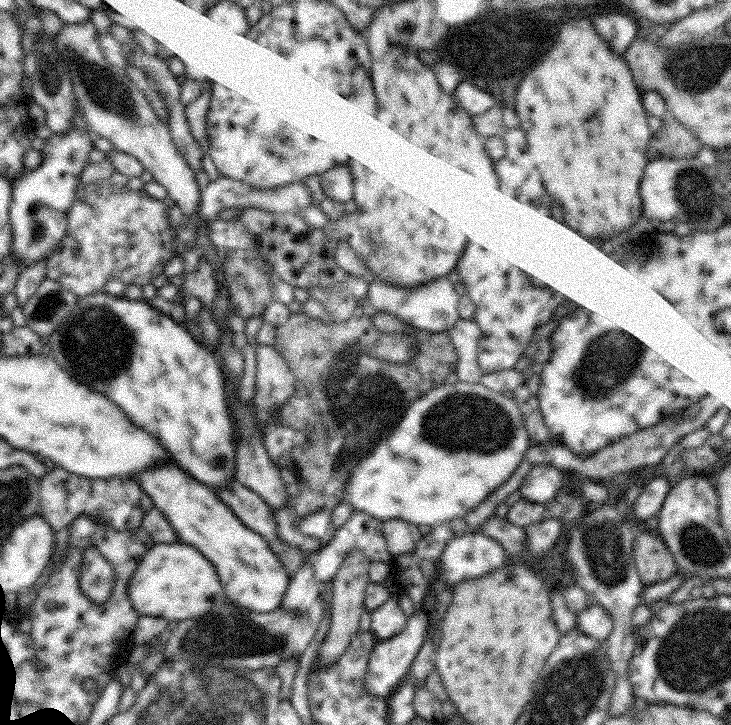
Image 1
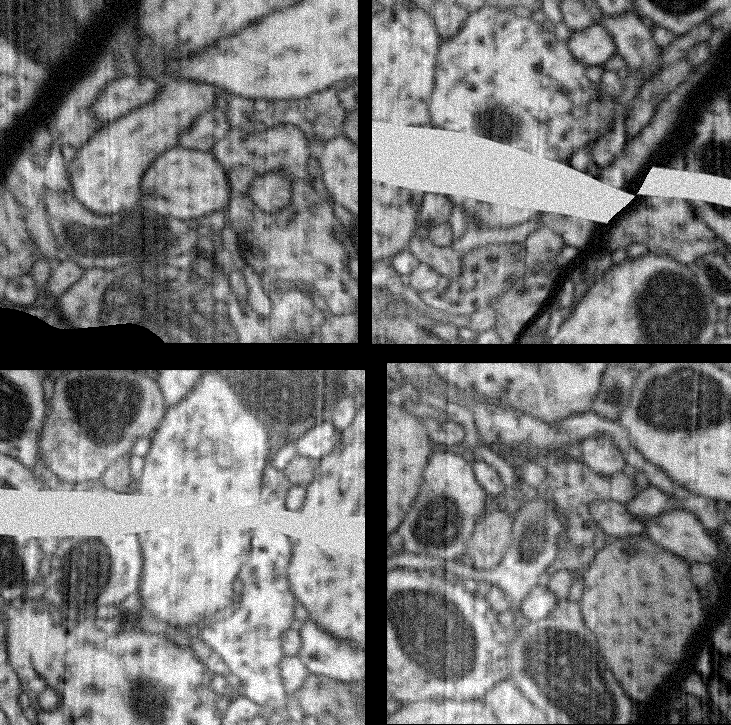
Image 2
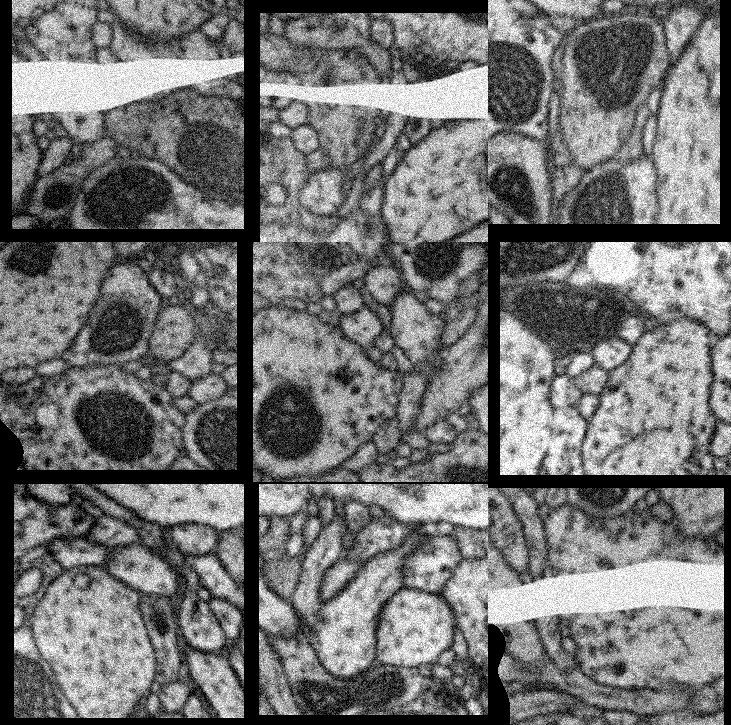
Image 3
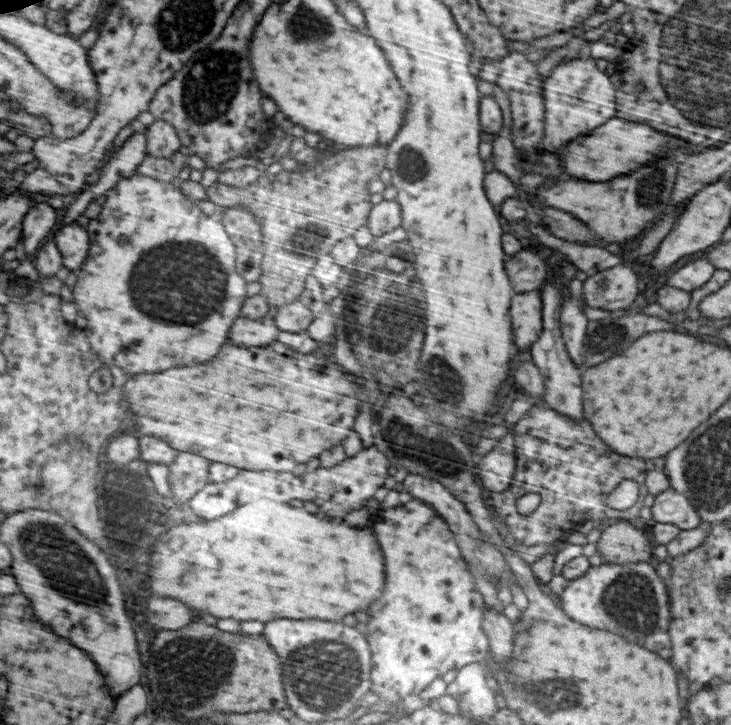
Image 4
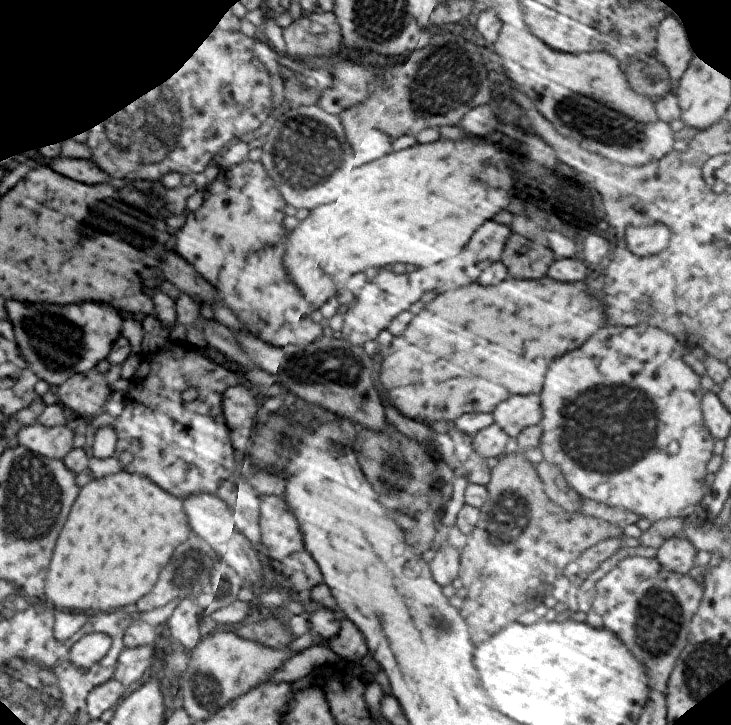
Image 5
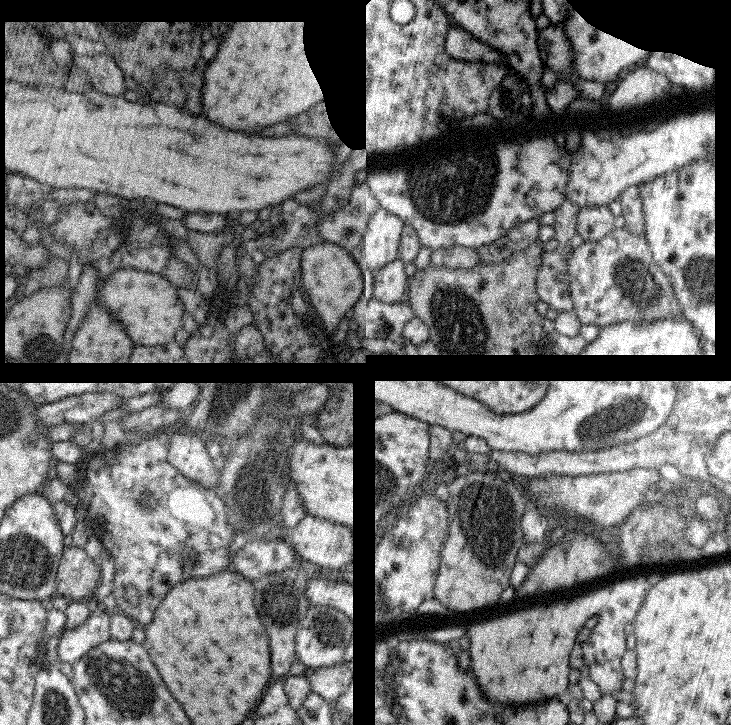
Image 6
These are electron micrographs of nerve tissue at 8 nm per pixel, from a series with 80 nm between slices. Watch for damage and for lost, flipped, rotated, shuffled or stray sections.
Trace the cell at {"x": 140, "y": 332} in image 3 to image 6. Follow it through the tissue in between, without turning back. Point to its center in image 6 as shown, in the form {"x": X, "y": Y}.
{"x": 24, "y": 560}

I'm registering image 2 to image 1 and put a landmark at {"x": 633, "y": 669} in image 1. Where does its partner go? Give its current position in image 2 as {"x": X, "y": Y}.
{"x": 503, "y": 658}

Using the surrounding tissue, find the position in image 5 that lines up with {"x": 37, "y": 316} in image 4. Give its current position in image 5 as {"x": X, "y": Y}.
{"x": 727, "y": 341}

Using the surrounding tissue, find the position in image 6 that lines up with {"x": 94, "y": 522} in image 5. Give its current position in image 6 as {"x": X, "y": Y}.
{"x": 180, "y": 654}

